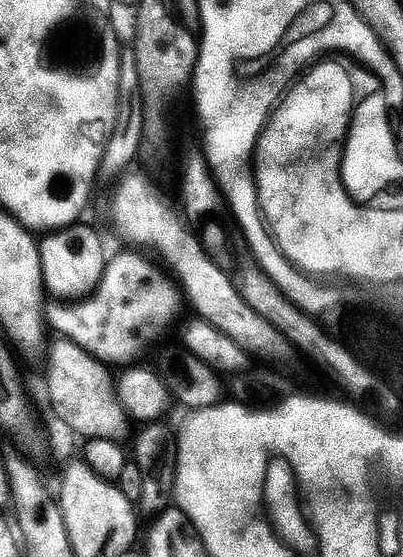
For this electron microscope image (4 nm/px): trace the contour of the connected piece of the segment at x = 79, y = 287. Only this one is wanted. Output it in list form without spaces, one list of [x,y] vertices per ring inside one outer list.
[[[85,225],[54,230],[40,239],[45,288],[54,299],[84,300],[101,285],[107,265],[107,253],[105,254],[105,246],[101,243],[100,236]]]

